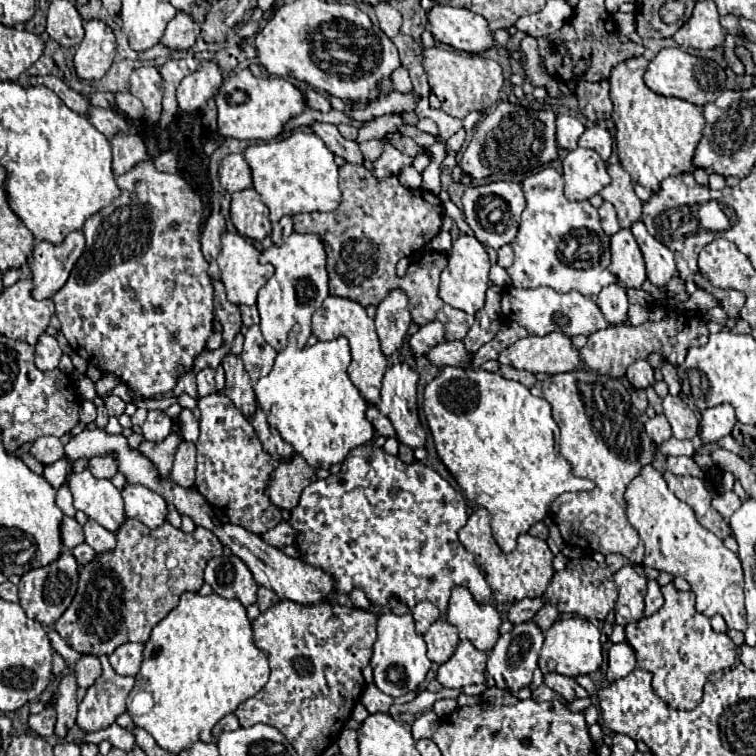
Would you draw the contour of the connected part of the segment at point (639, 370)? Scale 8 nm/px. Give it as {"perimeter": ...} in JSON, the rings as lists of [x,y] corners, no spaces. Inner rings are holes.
{"perimeter":[[[634,361],[634,365],[626,371],[626,379],[636,389],[646,389],[648,385],[654,385],[654,369],[648,361]]]}

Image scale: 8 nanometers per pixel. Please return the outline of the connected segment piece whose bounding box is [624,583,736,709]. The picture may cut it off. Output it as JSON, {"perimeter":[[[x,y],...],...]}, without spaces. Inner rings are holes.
{"perimeter":[[[668,583],[662,593],[666,601],[658,613],[624,627],[626,643],[636,653],[636,667],[652,673],[652,689],[668,707],[694,709],[702,701],[702,687],[708,675],[734,665],[736,645],[726,633],[716,633],[710,627],[710,619],[696,611],[692,591],[678,591],[674,583]]]}

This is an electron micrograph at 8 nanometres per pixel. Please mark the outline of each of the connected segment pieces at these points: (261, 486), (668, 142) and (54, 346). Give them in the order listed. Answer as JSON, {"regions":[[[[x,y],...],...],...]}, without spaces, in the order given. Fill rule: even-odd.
{"regions":[[[[214,393],[208,397],[200,397],[198,409],[202,413],[202,421],[200,421],[200,439],[198,439],[196,489],[206,497],[206,501],[210,505],[224,511],[224,515],[230,519],[230,523],[242,525],[244,529],[248,529],[256,535],[266,533],[268,529],[272,529],[274,525],[278,525],[282,521],[280,509],[276,505],[272,505],[272,501],[266,497],[266,481],[270,481],[270,473],[274,471],[274,465],[278,465],[280,461],[272,459],[262,449],[256,433],[252,431],[252,425],[248,423],[246,417],[242,417],[242,413],[234,407],[234,403],[226,395]]],[[[644,55],[626,59],[610,71],[610,99],[614,103],[614,125],[616,125],[616,147],[620,165],[630,173],[632,181],[640,183],[648,191],[658,189],[660,181],[670,175],[690,173],[690,157],[702,137],[702,109],[678,99],[664,97],[650,91],[644,83],[644,71],[648,59]]],[[[44,333],[36,345],[36,367],[40,371],[56,369],[60,363],[60,357],[62,357],[62,351],[58,347],[58,341]]]]}

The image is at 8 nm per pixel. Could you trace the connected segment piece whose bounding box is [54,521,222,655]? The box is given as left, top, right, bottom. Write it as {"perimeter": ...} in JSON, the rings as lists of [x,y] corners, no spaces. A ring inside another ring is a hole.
{"perimeter":[[[126,521],[126,523],[120,527],[120,531],[118,531],[118,545],[116,545],[114,551],[100,553],[100,555],[96,555],[96,559],[94,559],[92,563],[88,563],[88,565],[82,567],[82,571],[80,571],[80,583],[78,583],[78,593],[76,593],[72,605],[70,605],[70,607],[64,611],[64,615],[54,623],[54,629],[58,631],[58,635],[60,635],[74,651],[78,651],[78,653],[110,655],[118,645],[124,645],[124,643],[128,643],[128,641],[146,643],[148,637],[150,637],[150,629],[152,629],[158,621],[162,621],[162,617],[166,617],[166,613],[168,613],[170,609],[174,609],[174,605],[178,605],[178,599],[180,599],[180,595],[182,595],[184,591],[200,591],[200,587],[204,585],[204,567],[206,567],[206,563],[208,563],[210,559],[222,555],[222,543],[220,543],[218,537],[214,537],[214,533],[210,533],[208,529],[196,527],[194,533],[184,533],[184,531],[180,531],[180,529],[174,529],[168,521],[166,521],[162,527],[158,527],[158,529],[142,527],[142,523],[136,523],[136,525],[140,525],[140,527],[132,527],[132,525],[134,525],[132,521]]]}

